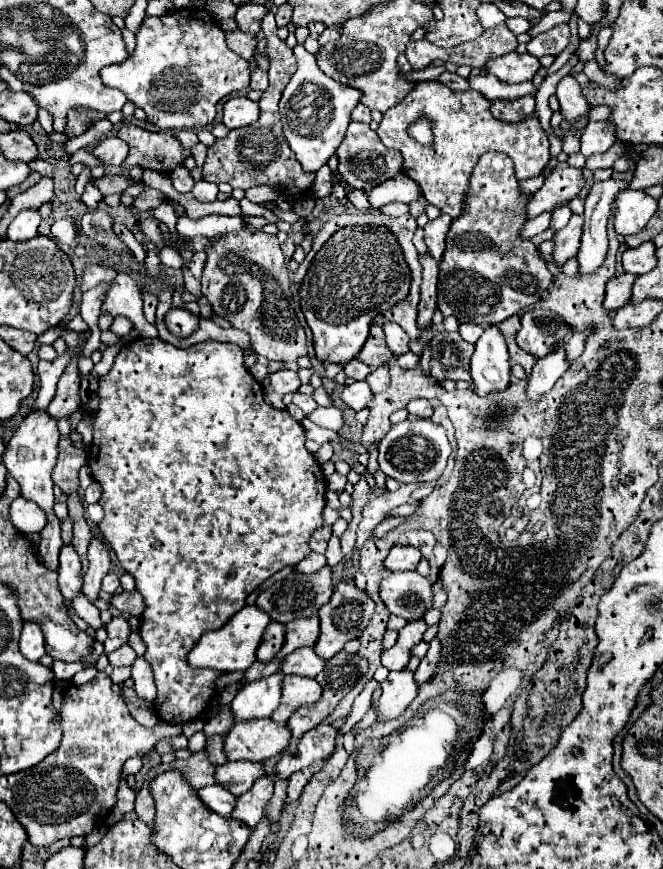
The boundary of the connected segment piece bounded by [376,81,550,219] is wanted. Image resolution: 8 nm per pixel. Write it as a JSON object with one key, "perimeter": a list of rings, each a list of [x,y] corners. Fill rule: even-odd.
{"perimeter":[[[420,81],[412,89],[412,93],[404,97],[404,101],[384,113],[376,133],[386,147],[402,153],[404,173],[420,185],[426,201],[454,219],[464,209],[472,169],[486,151],[502,151],[512,157],[518,179],[540,175],[544,165],[550,161],[548,135],[540,127],[538,117],[526,117],[522,123],[508,125],[492,117],[490,101],[482,93],[474,89],[456,93],[438,81]],[[422,117],[432,122],[432,145],[420,145],[418,141],[412,141],[412,137],[408,137],[408,127]]]}

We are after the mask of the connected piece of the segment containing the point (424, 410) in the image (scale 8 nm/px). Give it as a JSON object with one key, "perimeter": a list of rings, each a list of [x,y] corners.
{"perimeter":[[[414,399],[414,401],[410,401],[406,405],[406,409],[410,411],[410,415],[422,417],[422,419],[430,419],[432,413],[434,413],[434,409],[432,409],[432,405],[430,405],[428,399]]]}

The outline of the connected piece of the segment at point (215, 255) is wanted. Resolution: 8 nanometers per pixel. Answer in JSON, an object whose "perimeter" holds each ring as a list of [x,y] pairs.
{"perimeter":[[[232,231],[222,235],[214,245],[210,245],[206,249],[206,255],[208,259],[202,275],[202,293],[208,297],[216,315],[228,319],[232,327],[246,331],[250,335],[254,351],[270,361],[296,361],[298,357],[308,355],[306,335],[292,307],[290,277],[276,235],[268,235],[268,233],[254,235],[250,231]]]}

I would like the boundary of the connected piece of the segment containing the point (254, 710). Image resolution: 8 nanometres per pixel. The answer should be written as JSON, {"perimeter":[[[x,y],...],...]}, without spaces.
{"perimeter":[[[274,673],[266,679],[246,683],[236,693],[236,697],[232,699],[234,723],[248,721],[248,719],[258,719],[258,717],[270,717],[272,711],[280,703],[282,679],[284,679],[284,675]]]}

